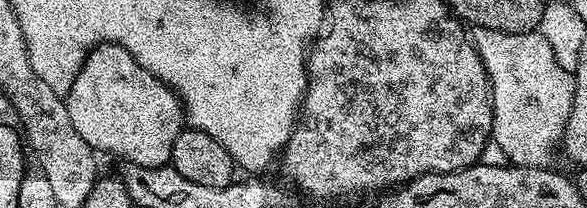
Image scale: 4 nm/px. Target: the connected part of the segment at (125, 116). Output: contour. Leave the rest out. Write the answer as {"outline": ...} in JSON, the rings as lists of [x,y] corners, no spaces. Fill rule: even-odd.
{"outline":[[[98,44],[89,53],[89,59],[79,70],[68,96],[64,97],[67,114],[71,114],[71,126],[79,130],[79,138],[98,153],[110,152],[113,156],[126,156],[131,164],[148,168],[163,168],[170,163],[175,138],[183,130],[183,105],[167,85],[151,74],[127,50],[118,44]]]}

